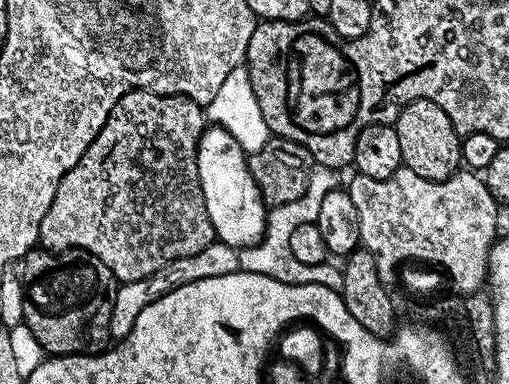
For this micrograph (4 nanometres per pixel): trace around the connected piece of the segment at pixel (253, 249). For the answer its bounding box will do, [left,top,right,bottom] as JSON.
[239,165,343,292]

